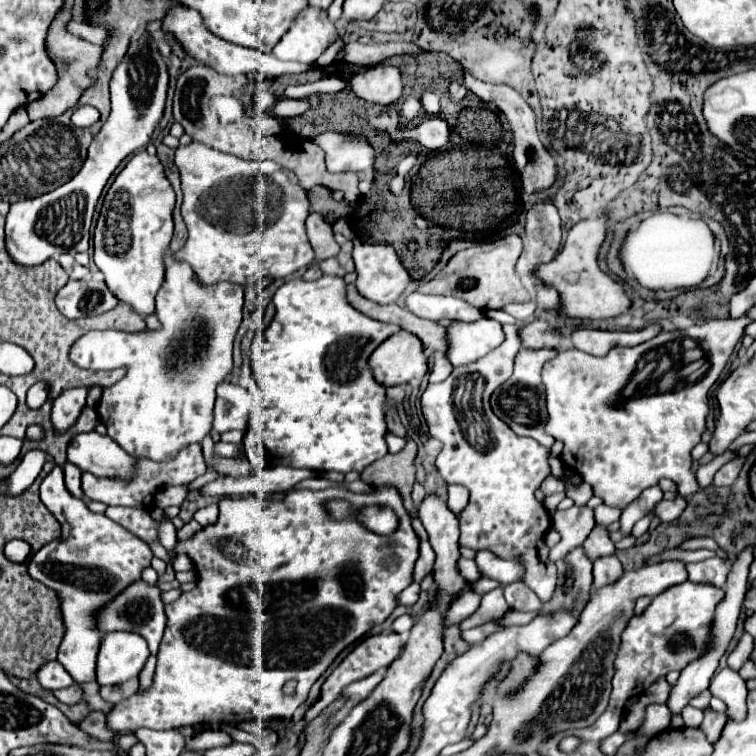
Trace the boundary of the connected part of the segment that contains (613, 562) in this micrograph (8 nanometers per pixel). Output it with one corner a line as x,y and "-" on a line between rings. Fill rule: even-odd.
601,557
593,563
593,589
601,589
605,583
613,583
613,579
621,579
623,567
621,561
613,557

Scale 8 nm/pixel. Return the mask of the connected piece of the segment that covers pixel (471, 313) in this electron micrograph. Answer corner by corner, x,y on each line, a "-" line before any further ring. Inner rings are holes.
413,293
407,297
407,309
413,311
417,317
431,319
431,321
441,321
441,319
477,321
477,319
487,317
487,311
467,305
463,299
443,297
443,295

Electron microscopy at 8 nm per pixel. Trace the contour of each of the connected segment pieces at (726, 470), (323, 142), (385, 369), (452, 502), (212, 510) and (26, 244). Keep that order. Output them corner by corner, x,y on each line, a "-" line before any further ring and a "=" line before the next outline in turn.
735,457
735,459
729,461
727,465
723,465
723,467
717,471
713,485
717,485
717,487
731,487
731,485
737,481
739,471
741,471
741,467
745,465
745,461
747,461
747,457
=
321,133
313,141
323,147
331,173
363,171
375,163
375,149
369,143
351,143
339,133
=
399,331
385,339
371,355
369,365
375,379
385,385
403,385
413,377
421,379
429,367
421,339
409,331
=
449,485
449,509
453,513
461,513
467,505
467,491
461,485
=
213,503
213,505
207,505
207,507
203,507
203,509
199,509
195,515
193,515
193,519
197,519
197,523
201,525
201,527
207,527
207,525
213,525
215,521
217,521
217,505
=
139,33
131,41
123,61
117,65
113,73
111,113
103,123
101,131
97,133
97,137
91,141
81,171
73,179
69,179
69,183
53,189
47,195
17,201
11,205
5,223
5,247
13,263
23,267
41,265
47,259
61,255
67,249
67,243
71,255
89,249
91,217
101,197
101,191
109,181
111,173
119,167
119,163
151,141
155,125
163,117
167,85
167,65
159,55
157,45
147,33

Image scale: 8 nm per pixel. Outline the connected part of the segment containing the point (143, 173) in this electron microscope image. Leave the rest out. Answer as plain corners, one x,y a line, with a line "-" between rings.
141,151
115,177
95,227
95,265
105,275
109,291
143,317
155,313
155,295
165,281
163,255
173,235
173,205
175,193
161,161

